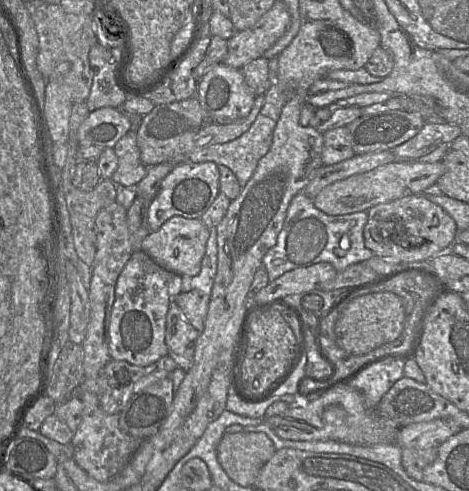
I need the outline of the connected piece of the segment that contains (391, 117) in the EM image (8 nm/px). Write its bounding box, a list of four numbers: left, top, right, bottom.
[347,109,425,155]

